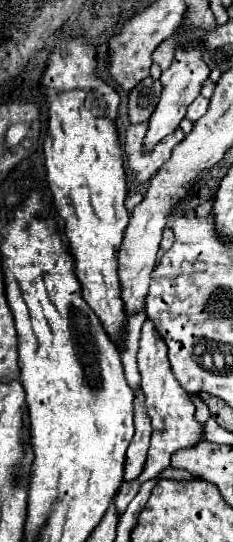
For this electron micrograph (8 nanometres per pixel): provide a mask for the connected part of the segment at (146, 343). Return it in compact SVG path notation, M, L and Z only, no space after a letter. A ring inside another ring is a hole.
M148 319L142 325L142 339L140 339L140 349L138 349L138 369L140 369L140 375L142 375L142 391L146 395L146 411L148 411L148 417L150 417L150 423L152 423L152 441L150 441L150 451L148 451L148 459L146 459L142 475L136 481L122 483L120 493L114 499L114 507L116 507L118 515L122 515L126 511L128 503L134 499L134 495L138 493L138 487L144 481L158 477L158 473L162 473L168 467L174 451L196 445L202 439L204 425L200 425L194 419L194 405L190 401L190 395L176 381L166 353L168 353L166 343L158 335L158 331L154 327L154 321Z

